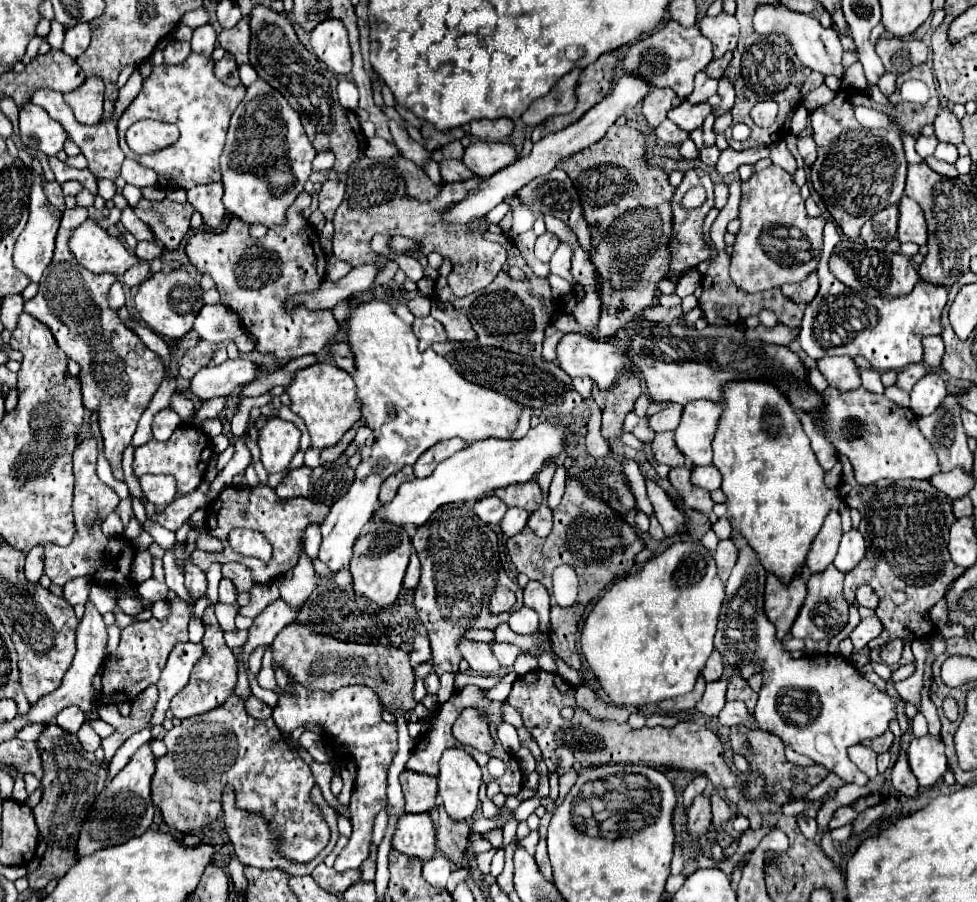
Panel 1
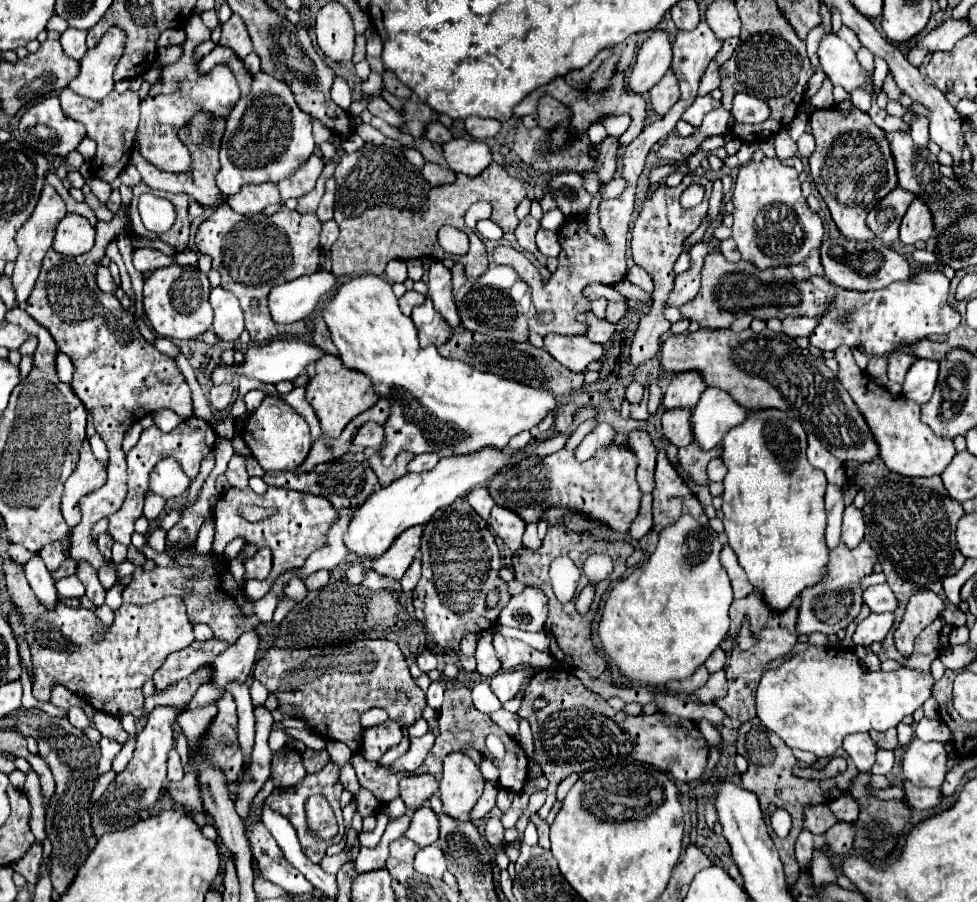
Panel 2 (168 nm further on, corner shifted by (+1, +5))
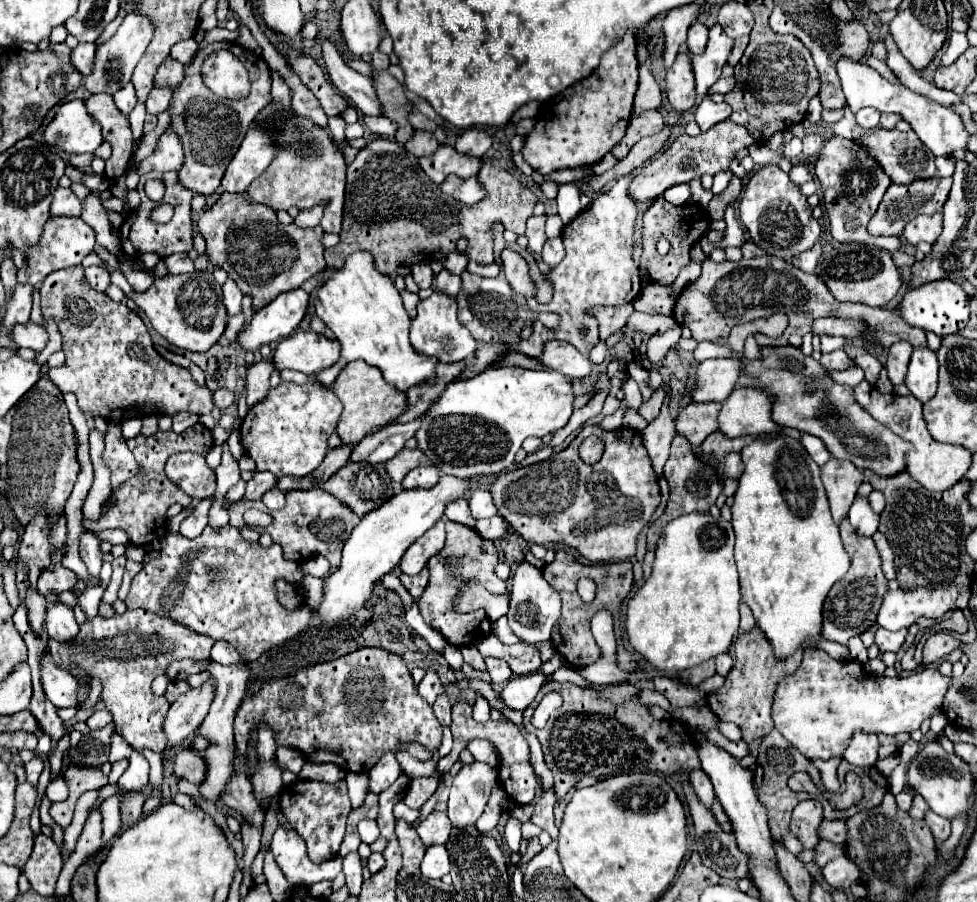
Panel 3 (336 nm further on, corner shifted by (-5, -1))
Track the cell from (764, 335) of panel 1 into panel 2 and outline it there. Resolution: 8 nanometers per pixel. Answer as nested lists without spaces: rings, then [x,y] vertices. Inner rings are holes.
[[[788,316],[782,320],[782,332],[786,332],[792,338],[798,336],[810,336],[812,330],[818,326],[818,318],[806,318],[806,316]]]

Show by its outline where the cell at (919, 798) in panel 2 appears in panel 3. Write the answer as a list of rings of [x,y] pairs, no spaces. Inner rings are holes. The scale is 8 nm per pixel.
[[[926,810],[924,822],[930,826],[930,830],[938,842],[944,842],[950,836],[950,820],[946,820],[944,816],[938,816],[936,812]]]

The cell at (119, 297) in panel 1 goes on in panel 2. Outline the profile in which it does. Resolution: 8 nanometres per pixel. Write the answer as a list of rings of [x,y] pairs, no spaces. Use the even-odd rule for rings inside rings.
[[[98,268],[98,270],[96,270],[96,284],[98,284],[98,288],[104,290],[104,292],[114,292],[114,290],[116,290],[108,268]]]

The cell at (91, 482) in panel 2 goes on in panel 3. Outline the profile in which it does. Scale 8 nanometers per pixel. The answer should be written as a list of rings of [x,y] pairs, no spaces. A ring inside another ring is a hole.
[[[108,424],[106,432],[106,448],[102,454],[102,460],[110,468],[110,480],[112,480],[112,490],[118,488],[118,484],[130,480],[138,472],[138,464],[134,460],[134,454],[126,446],[126,440],[122,438],[120,424]]]

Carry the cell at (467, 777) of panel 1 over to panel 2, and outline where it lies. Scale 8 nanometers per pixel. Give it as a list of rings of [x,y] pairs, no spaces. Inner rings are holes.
[[[462,752],[448,754],[439,785],[442,812],[458,820],[470,820],[470,810],[482,796],[482,790],[484,778],[474,760]]]

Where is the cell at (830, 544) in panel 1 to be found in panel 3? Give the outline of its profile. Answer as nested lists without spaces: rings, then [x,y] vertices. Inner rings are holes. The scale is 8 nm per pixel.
[[[832,458],[822,466],[822,482],[830,500],[834,522],[840,524],[856,498],[856,490],[862,484],[862,470],[858,470],[850,460]]]

